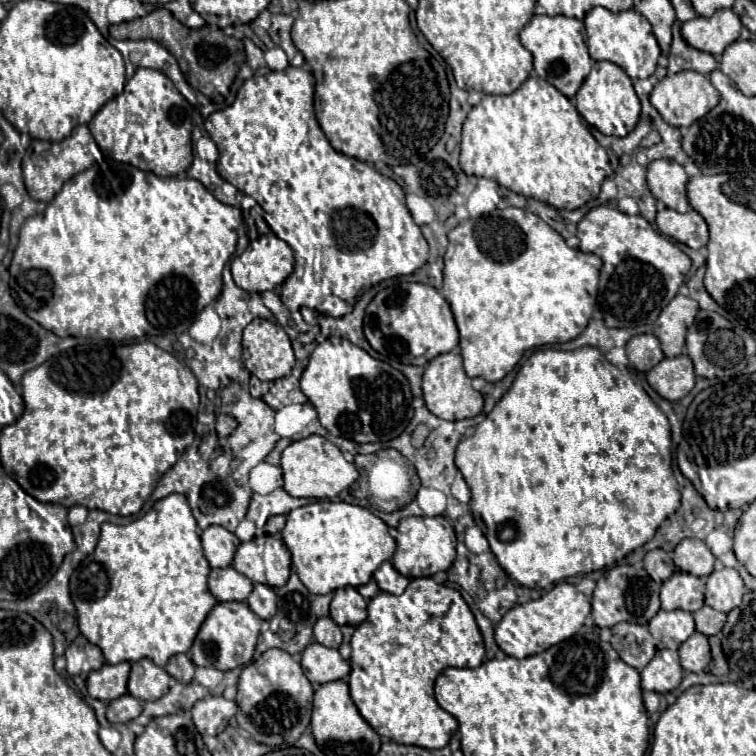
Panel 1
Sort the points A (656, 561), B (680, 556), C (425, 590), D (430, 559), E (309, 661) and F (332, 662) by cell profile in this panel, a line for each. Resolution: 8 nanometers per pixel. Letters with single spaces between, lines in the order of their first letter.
A
B
C
D
E F

